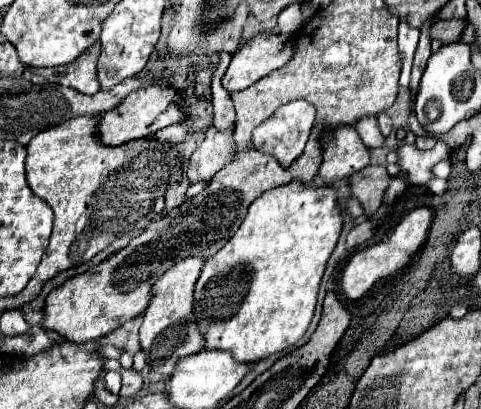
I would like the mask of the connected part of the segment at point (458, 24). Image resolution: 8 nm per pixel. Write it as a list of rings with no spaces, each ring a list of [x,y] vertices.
[[[451,19],[451,21],[435,21],[429,29],[431,41],[441,41],[441,45],[453,43],[461,37],[463,31],[463,19]]]

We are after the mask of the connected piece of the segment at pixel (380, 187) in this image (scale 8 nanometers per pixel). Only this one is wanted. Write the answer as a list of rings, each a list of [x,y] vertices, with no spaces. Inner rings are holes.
[[[367,165],[363,171],[357,171],[349,177],[351,195],[361,203],[367,219],[373,217],[373,213],[377,213],[383,191],[387,189],[387,181],[389,173],[385,171],[385,167],[373,167],[373,165]]]

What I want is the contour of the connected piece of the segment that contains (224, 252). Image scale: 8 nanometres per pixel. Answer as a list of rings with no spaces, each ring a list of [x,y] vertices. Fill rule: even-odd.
[[[297,181],[257,197],[237,233],[211,257],[195,285],[195,321],[203,335],[205,351],[227,351],[235,361],[257,363],[295,345],[307,331],[325,263],[341,233],[337,195],[327,185],[301,185]]]

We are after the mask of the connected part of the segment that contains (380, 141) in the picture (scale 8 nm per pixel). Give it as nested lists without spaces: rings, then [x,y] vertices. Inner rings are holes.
[[[367,117],[367,119],[359,121],[355,125],[355,129],[357,129],[357,133],[361,135],[361,139],[363,139],[363,143],[367,147],[381,147],[381,145],[385,145],[385,137],[381,135],[381,131],[377,127],[377,119],[375,117]]]

